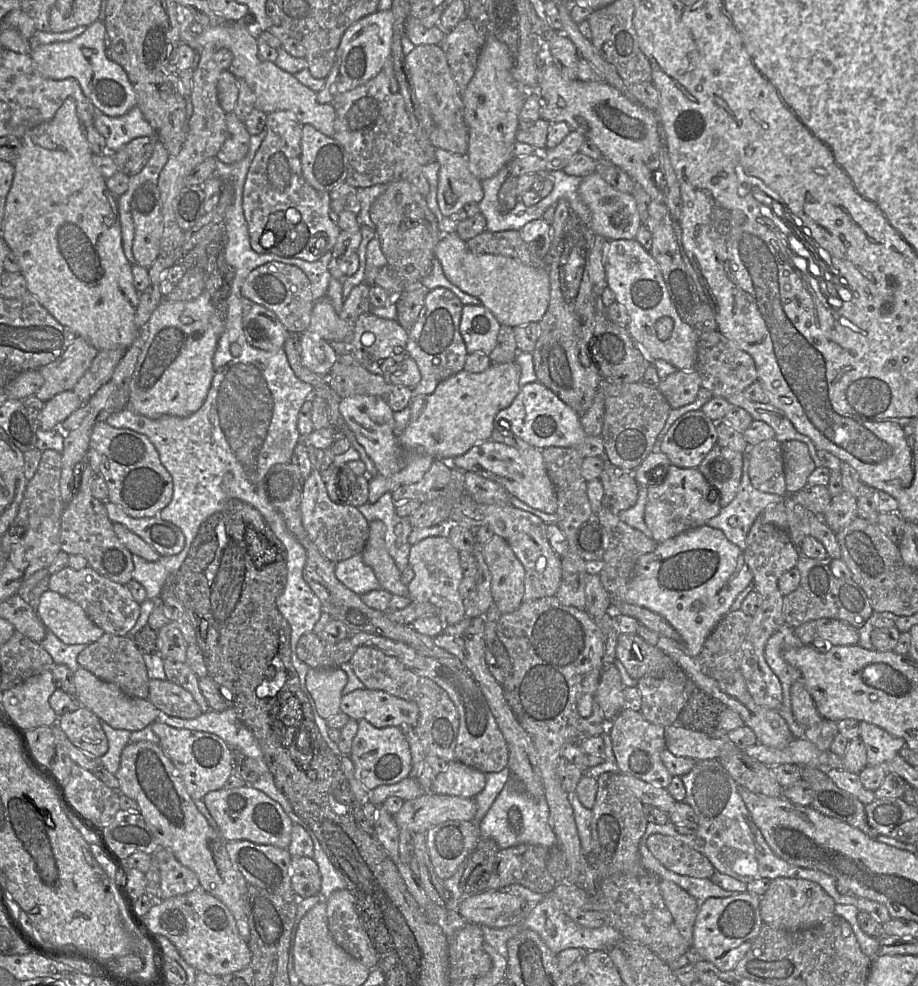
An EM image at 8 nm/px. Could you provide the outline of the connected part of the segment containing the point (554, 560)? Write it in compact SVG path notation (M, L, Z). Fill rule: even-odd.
M468 494L462 496L453 507L448 525L461 524L472 531L489 526L494 534L504 538L525 569L523 602L556 596L562 579L561 556L551 547L547 537L548 524L539 517L508 505L480 504Z

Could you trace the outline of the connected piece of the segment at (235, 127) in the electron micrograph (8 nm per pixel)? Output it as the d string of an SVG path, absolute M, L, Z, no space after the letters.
M234 112L226 113L225 120L228 135L217 153L216 159L225 164L234 164L247 154L251 135Z

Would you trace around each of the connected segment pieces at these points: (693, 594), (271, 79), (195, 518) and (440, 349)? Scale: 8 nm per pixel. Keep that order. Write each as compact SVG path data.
M704 525L658 543L653 552L641 556L624 589L623 600L664 617L680 635L685 651L698 657L708 635L731 611L737 596L747 586L752 585L752 581L753 575L745 562L743 551L730 542L721 530Z
M179 7L178 14L179 32L181 41L188 44L198 52L203 47L226 48L231 51L233 60L229 71L237 78L246 82L255 95L254 108L265 113L273 111L288 111L297 117L302 125L310 124L323 134L332 137L334 133L335 109L331 103L320 103L317 93L298 81L294 75L279 68L276 63L264 60L259 55L257 32L254 32L243 21L228 22L221 25L213 25L206 17L195 17L193 13Z
M231 291L230 297L229 297L228 312L226 315L225 331L219 339L216 351L213 356L214 376L213 376L212 383L209 388L207 397L206 397L203 405L197 411L195 411L194 413L192 413L191 415L189 415L187 417L163 415L159 418L152 419L152 418L146 417L144 415L137 414L129 409L124 409L124 410L112 413L105 421L105 422L107 422L107 424L109 424L110 426L112 426L114 428L128 428L128 429L131 429L138 433L141 433L141 434L147 436L150 439L150 441L153 443L153 445L155 446L155 448L159 454L161 463L166 468L166 470L170 473L170 475L172 477L172 481L173 481L172 498L171 498L170 502L167 504L167 506L164 507L159 512L159 514L156 516L159 516L160 518L166 520L166 521L169 521L169 522L173 523L174 525L178 526L182 530L182 532L185 536L185 547L180 553L178 553L176 555L161 556L157 561L148 561L138 555L133 555L133 562L134 562L133 580L136 580L137 582L139 582L140 584L143 585L143 587L145 588L146 593L147 593L147 599L143 603L140 603L140 616L139 616L135 626L125 636L129 636L130 638L133 639L133 635L137 631L139 631L141 628L143 628L144 626L147 625L149 616L151 615L152 611L154 610L154 608L157 605L157 601L158 601L158 598L161 594L163 587L165 586L167 580L170 577L172 577L174 574L176 574L176 572L181 567L183 561L185 560L185 558L189 552L191 543L195 537L197 529L198 529L199 525L202 523L202 521L205 520L210 515L222 511L224 509L225 504L229 500L240 499L240 500L243 500L243 501L251 504L261 513L261 515L263 516L263 518L265 519L267 524L271 527L271 529L273 530L275 535L280 539L282 544L286 548L286 551L287 551L287 581L286 581L286 585L285 585L282 593L279 595L279 597L277 599L277 607L278 607L280 613L286 618L286 620L290 624L290 627L291 627L291 657L294 659L295 663L298 665L300 670L304 673L304 683L306 686L306 675L309 672L310 667L298 658L298 656L296 654L296 646L302 635L313 631L313 628L314 628L316 622L319 620L319 618L323 612L323 608L322 608L320 599L315 595L315 593L313 592L313 590L310 588L310 586L308 585L308 583L305 581L305 579L303 577L303 570L304 570L304 566L305 566L306 560L307 560L306 550L303 547L303 545L295 538L295 536L289 531L289 529L287 528L286 523L284 521L284 518L283 518L282 514L279 512L279 510L269 501L266 491L265 491L265 476L266 476L267 472L271 469L271 467L273 467L274 465L291 463L294 449L302 437L302 435L299 433L299 430L298 430L298 416L299 416L301 407L303 406L304 402L308 399L311 399L312 396L314 395L314 388L311 384L300 380L295 375L294 371L292 370L292 368L288 362L287 355L286 355L284 348L274 350L274 351L265 351L262 349L255 348L247 342L244 332L243 332L243 328L242 328L242 317L243 317L242 311L243 311L243 309L242 309L241 298L242 298L242 295L241 295L240 291Z
M447 288L427 292L420 315L409 331L406 347L421 373L420 382L412 389L414 397L433 393L440 382L464 370L468 351L459 330L463 305Z

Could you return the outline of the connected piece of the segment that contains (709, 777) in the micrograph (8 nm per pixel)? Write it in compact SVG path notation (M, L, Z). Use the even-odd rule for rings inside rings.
M718 760L696 761L691 771L681 777L686 790L687 803L698 817L697 832L692 836L680 835L675 826L648 823L646 834L662 834L682 842L693 850L704 855L716 872L728 875L744 883L758 879L773 880L776 878L805 879L817 883L835 901L835 914L844 918L852 927L861 950L874 959L880 946L880 939L867 935L860 927L856 907L858 897L842 895L836 889L836 879L814 869L802 868L788 863L778 857L765 841L760 829L753 822L751 815L738 792L738 785L732 780Z

